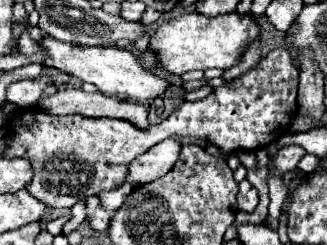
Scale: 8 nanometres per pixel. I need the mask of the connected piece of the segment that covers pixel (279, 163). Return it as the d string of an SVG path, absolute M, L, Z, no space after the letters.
M291 145L280 148L280 152L272 160L272 170L276 174L286 174L286 172L295 171L297 165L302 160L306 151L302 146Z

